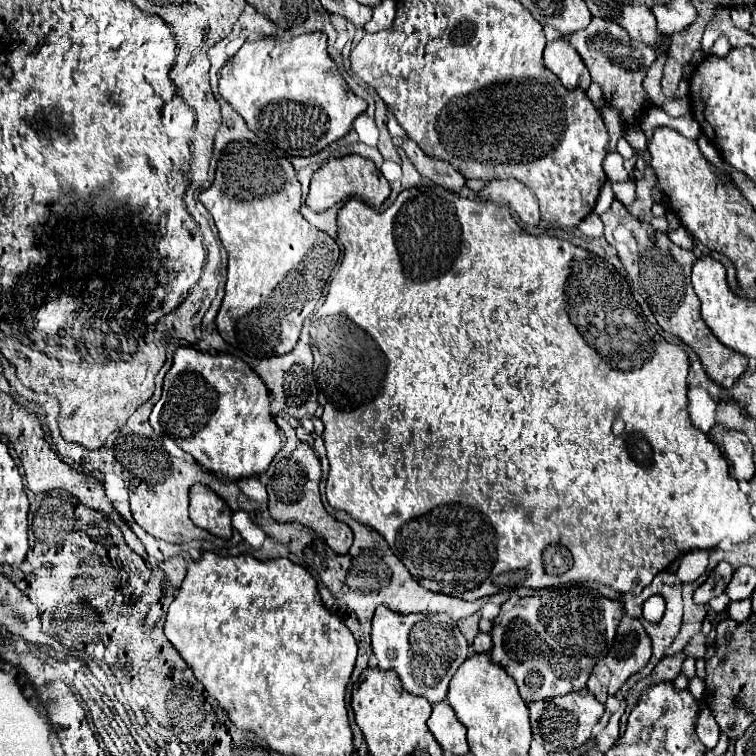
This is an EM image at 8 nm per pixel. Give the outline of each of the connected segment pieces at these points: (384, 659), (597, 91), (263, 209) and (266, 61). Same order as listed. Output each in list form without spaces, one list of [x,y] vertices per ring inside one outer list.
[[[377,607],[375,611],[371,645],[379,659],[379,669],[395,669],[403,689],[425,697],[431,705],[447,699],[449,681],[469,653],[467,639],[449,615],[399,615],[387,607]]]
[[[592,82],[588,88],[588,91],[586,91],[586,94],[597,108],[602,108],[605,106],[606,101],[603,97],[603,92],[598,84]]]
[[[231,141],[231,145],[219,153],[215,181],[199,195],[199,201],[211,213],[219,239],[229,255],[225,297],[217,315],[219,335],[225,343],[251,357],[289,353],[297,343],[305,317],[313,311],[331,275],[323,273],[323,269],[307,269],[307,265],[299,265],[299,261],[307,257],[307,249],[311,249],[311,245],[327,241],[327,233],[311,227],[299,213],[301,185],[295,177],[293,165],[285,157],[269,153],[261,141]]]
[[[307,33],[289,41],[263,37],[247,41],[221,69],[219,95],[245,119],[265,143],[293,157],[315,155],[351,131],[351,123],[367,109],[337,71],[327,53],[325,33]]]

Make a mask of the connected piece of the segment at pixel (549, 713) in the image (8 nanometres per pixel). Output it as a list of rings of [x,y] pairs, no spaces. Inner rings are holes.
[[[587,691],[571,693],[565,697],[555,697],[549,701],[537,701],[529,703],[531,711],[531,727],[533,727],[533,739],[545,747],[549,753],[559,753],[559,751],[569,751],[569,749],[579,749],[591,739],[593,727],[599,723],[603,715],[603,705]]]

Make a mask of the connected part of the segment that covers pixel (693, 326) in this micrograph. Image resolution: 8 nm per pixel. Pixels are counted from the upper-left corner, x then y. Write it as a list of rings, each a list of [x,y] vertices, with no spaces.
[[[613,201],[613,205],[601,215],[605,223],[605,239],[619,253],[619,259],[637,291],[649,303],[657,323],[671,335],[683,339],[701,359],[711,381],[721,387],[731,387],[747,369],[747,357],[727,349],[723,343],[715,339],[711,329],[703,323],[699,315],[699,299],[691,285],[691,267],[697,261],[693,251],[681,249],[665,233],[659,233],[651,227],[651,223],[643,223],[633,217],[621,201]]]

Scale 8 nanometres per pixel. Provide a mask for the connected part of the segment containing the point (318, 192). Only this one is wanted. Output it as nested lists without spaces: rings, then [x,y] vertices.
[[[345,155],[339,159],[331,159],[327,165],[323,165],[311,179],[307,207],[311,211],[321,213],[321,211],[327,211],[329,207],[333,207],[335,203],[351,199],[351,197],[357,197],[371,207],[383,205],[383,201],[389,197],[389,183],[383,181],[381,171],[361,155]]]

